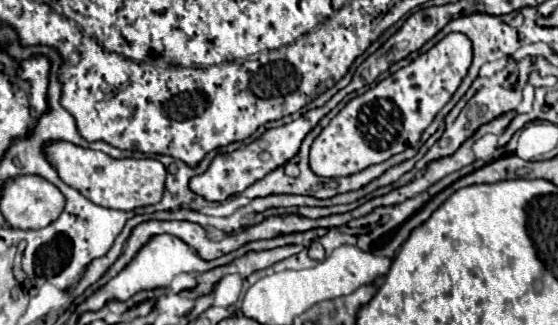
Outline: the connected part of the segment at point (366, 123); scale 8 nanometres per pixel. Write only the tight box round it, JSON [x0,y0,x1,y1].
[310,32,472,178]

